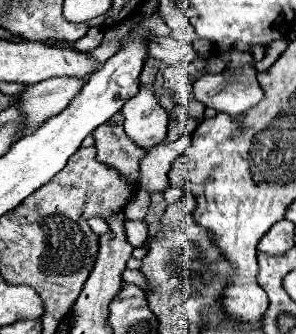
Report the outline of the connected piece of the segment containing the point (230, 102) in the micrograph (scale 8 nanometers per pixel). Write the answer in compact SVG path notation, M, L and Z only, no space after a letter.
M265 47L253 49L253 61L239 70L225 70L221 74L205 74L195 84L195 98L205 106L223 110L231 116L241 116L263 98L263 90L257 84L255 63L264 58Z

